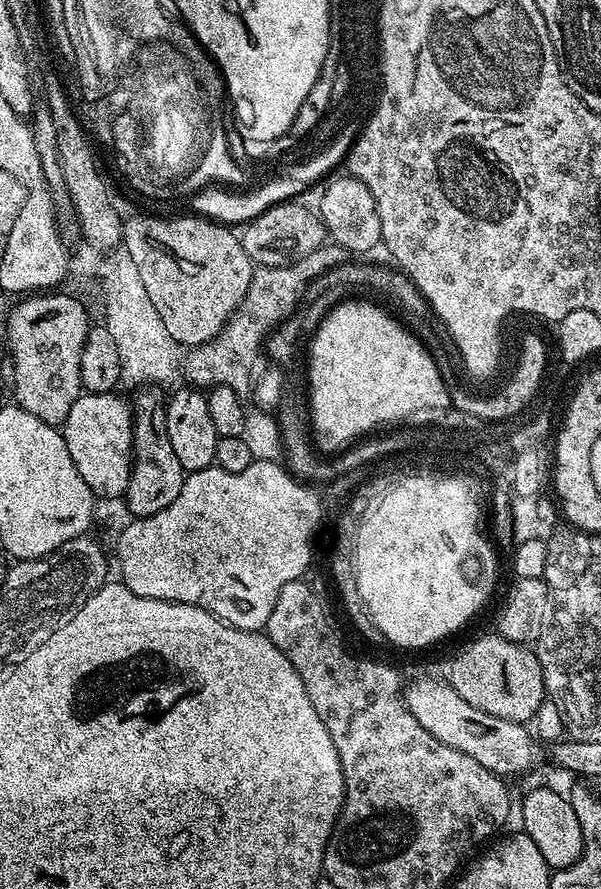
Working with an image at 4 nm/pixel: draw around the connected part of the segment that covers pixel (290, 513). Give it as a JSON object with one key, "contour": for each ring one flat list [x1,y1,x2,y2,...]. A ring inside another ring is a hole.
{"contour":[[255,460,246,470,238,474,230,474,226,470,217,468,203,468,197,472,189,472,182,482,182,490,178,498,166,506,166,510,158,510,158,514,150,514,134,518,130,526,123,530,116,545,116,552,120,555,118,565,121,568,121,581,134,594,142,598,154,598,155,600,169,600,175,604,193,604,210,614,214,614,224,624,234,626,238,630,247,632,259,632,267,629,270,610,274,610,274,602,278,602,278,594,282,594,282,586,291,580,299,580,305,575,304,571,312,564,312,539,320,528,320,519,324,516,324,504,311,483,297,480,288,472,283,463,277,461]]}

